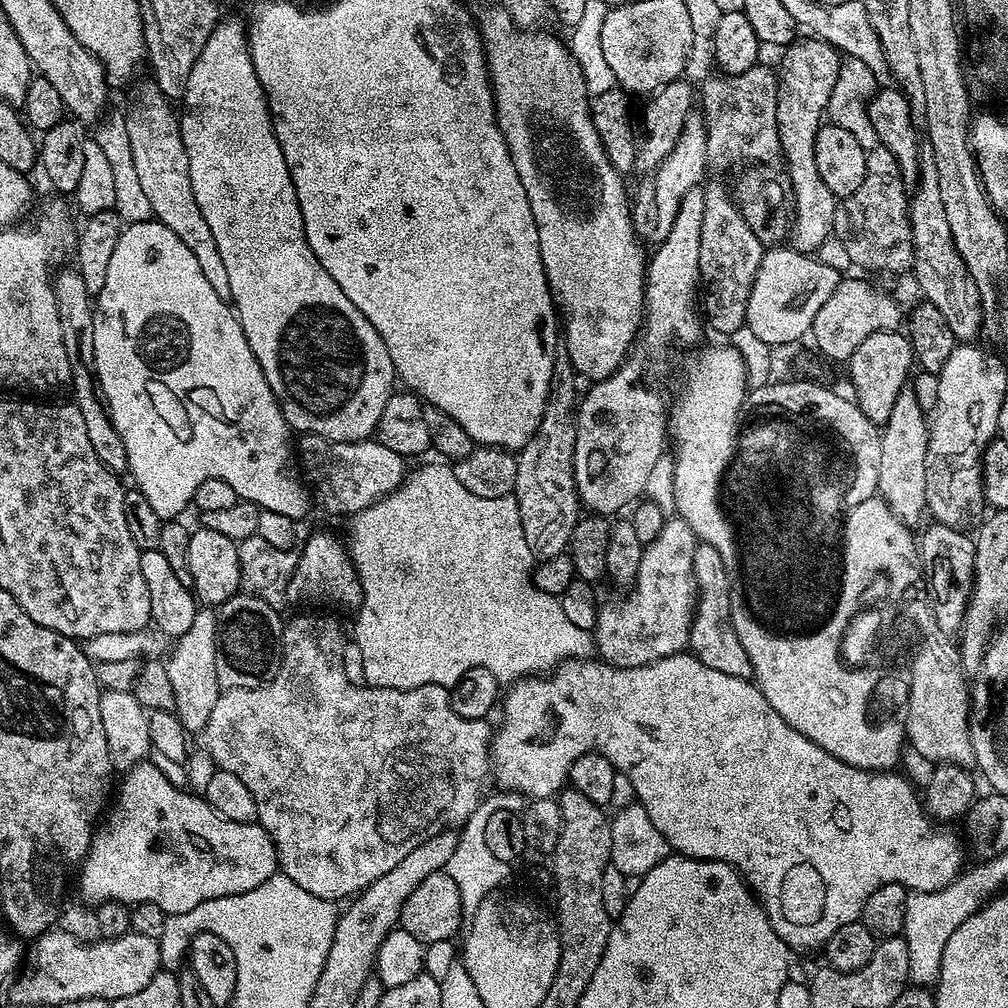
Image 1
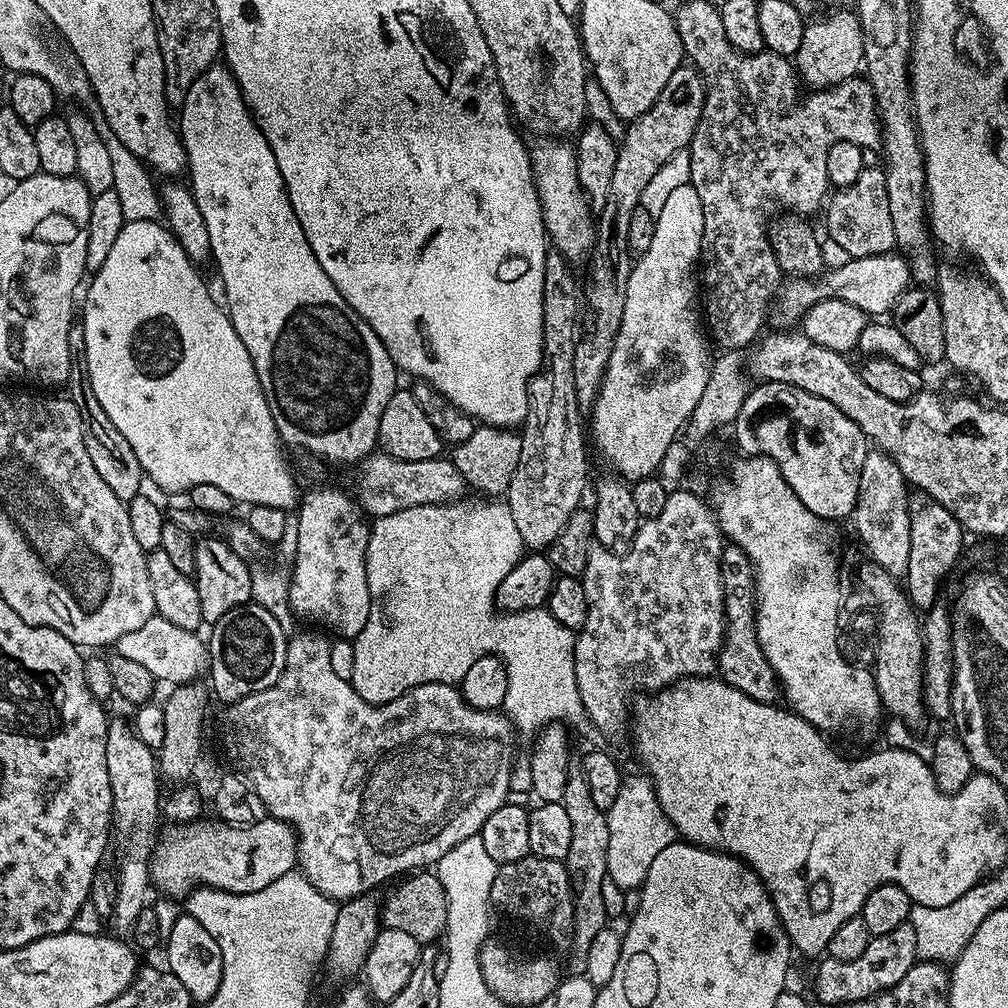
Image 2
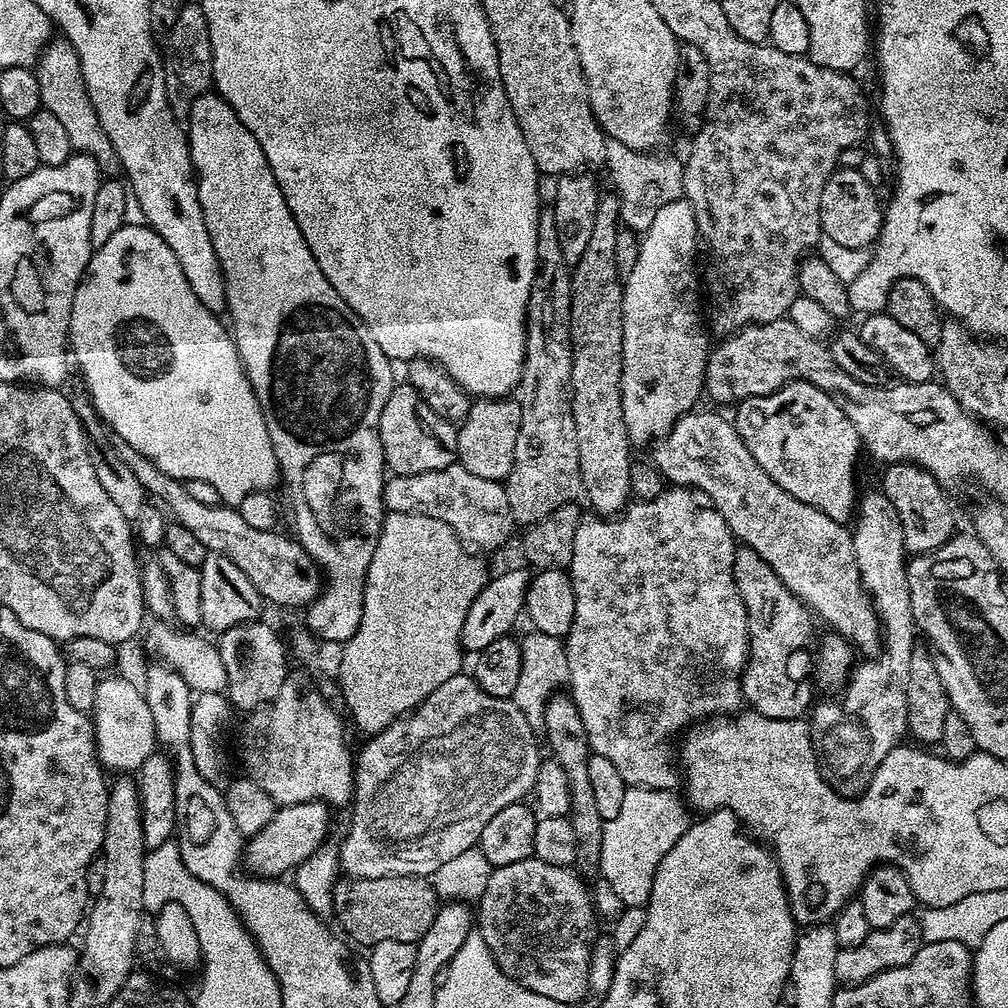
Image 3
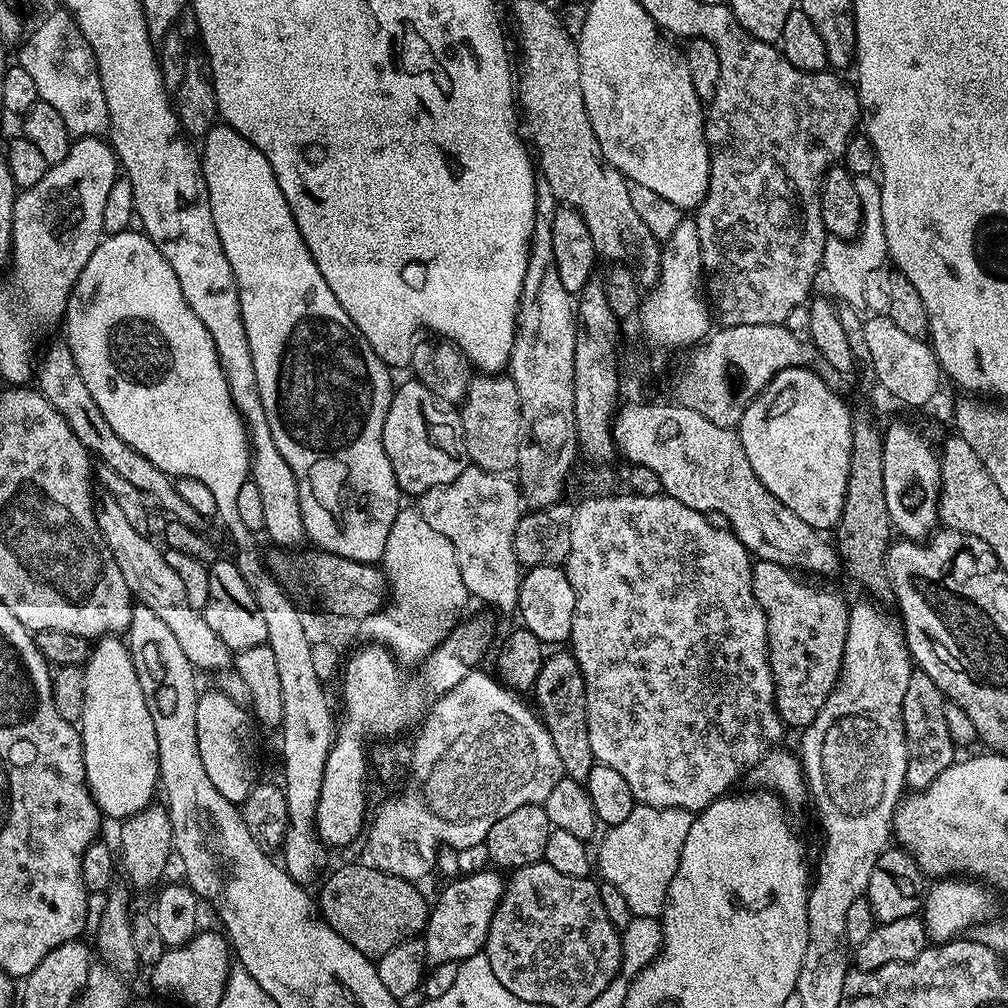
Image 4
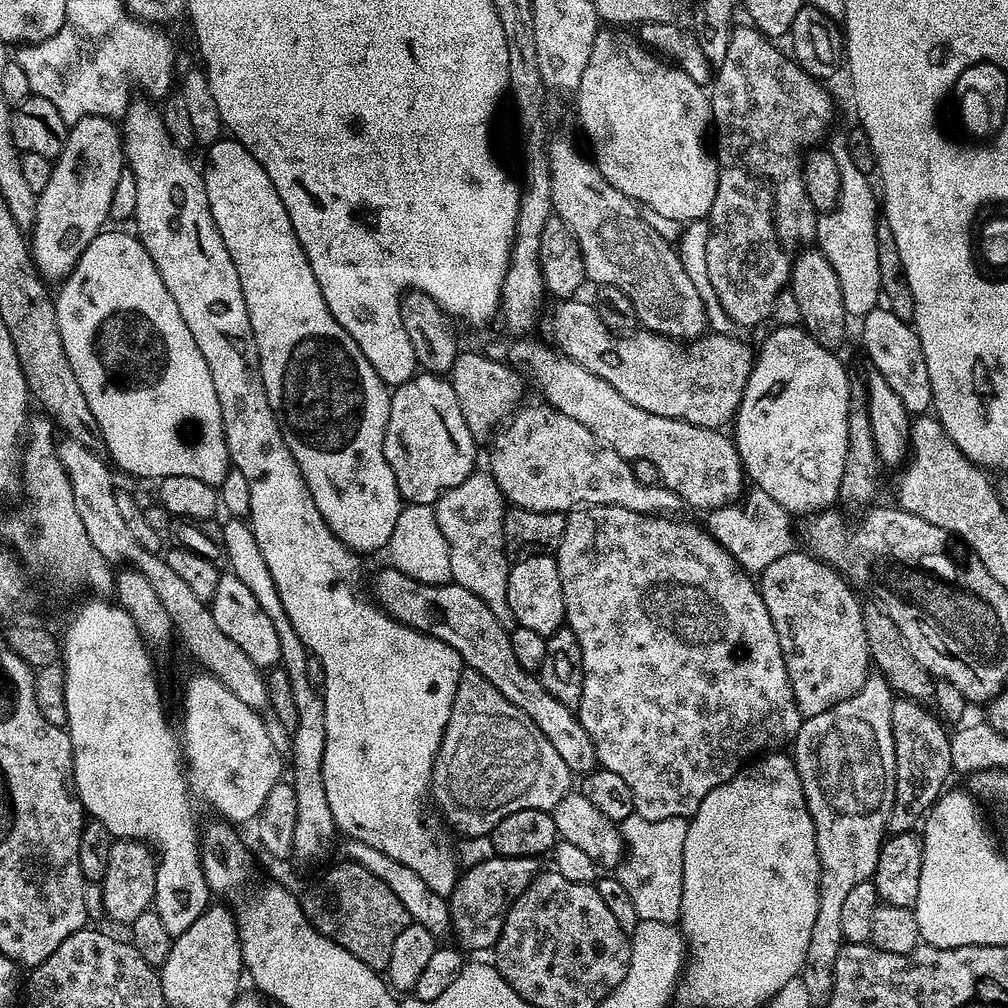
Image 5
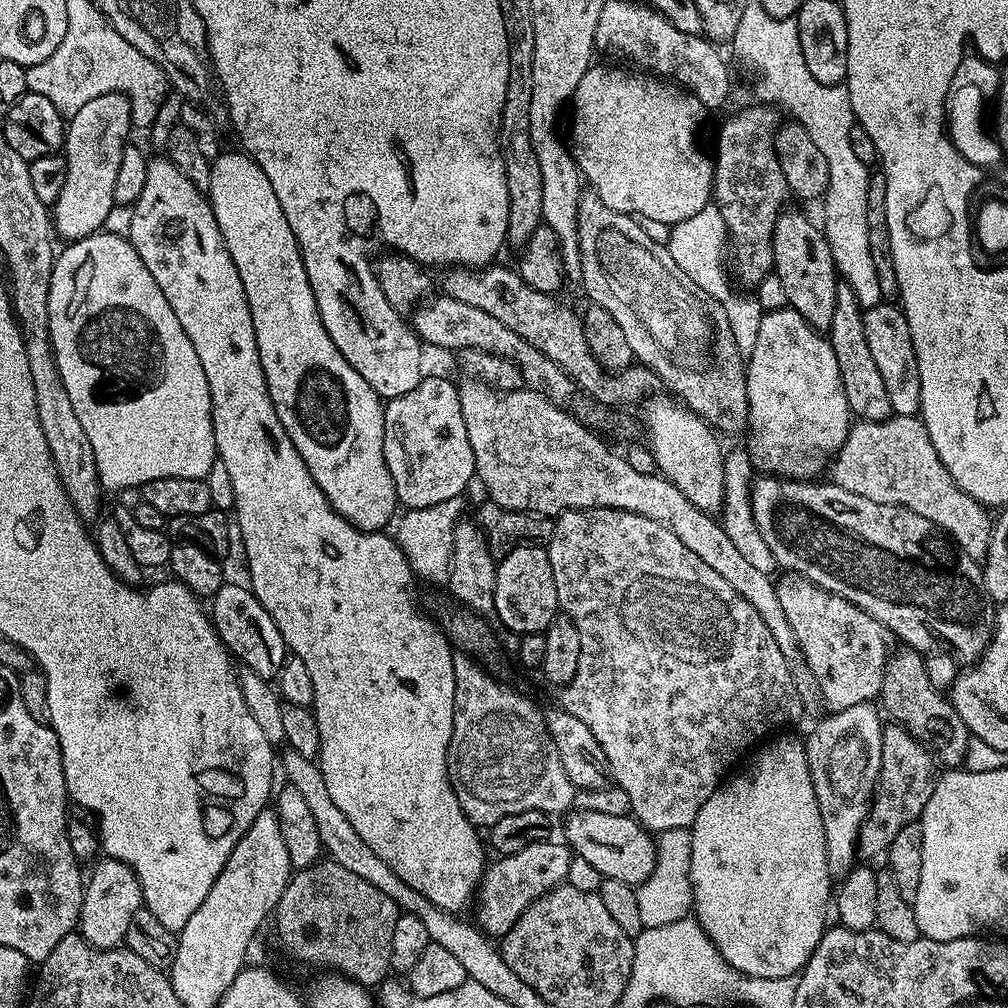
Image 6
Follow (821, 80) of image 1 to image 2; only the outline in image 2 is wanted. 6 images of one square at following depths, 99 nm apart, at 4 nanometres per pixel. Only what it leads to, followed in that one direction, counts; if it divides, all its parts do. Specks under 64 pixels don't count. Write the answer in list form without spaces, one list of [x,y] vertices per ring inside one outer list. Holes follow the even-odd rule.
[[[855,11],[832,12],[825,20],[816,20],[805,27],[802,46],[798,46],[794,63],[796,71],[809,89],[832,88],[844,80],[853,79],[864,62],[864,35]]]

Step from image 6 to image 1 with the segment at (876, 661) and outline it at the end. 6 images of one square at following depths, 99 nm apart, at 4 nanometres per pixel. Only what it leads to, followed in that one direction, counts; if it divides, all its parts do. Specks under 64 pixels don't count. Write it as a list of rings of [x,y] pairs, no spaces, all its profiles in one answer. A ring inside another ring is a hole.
[[[700,542],[694,552],[694,578],[696,579],[696,614],[692,617],[692,630],[688,643],[692,655],[698,657],[706,666],[730,674],[730,678],[752,680],[750,654],[746,654],[742,642],[738,642],[738,630],[732,621],[732,580],[728,577],[729,565],[722,562],[722,554],[714,546]]]

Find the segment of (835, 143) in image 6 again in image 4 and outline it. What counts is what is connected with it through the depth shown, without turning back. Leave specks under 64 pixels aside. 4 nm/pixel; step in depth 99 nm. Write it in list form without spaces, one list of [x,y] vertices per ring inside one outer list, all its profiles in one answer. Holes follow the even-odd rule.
[[[875,175],[854,178],[855,192],[862,206],[860,231],[851,238],[828,238],[824,241],[823,275],[828,275],[828,284],[836,291],[837,296],[848,306],[860,306],[868,292],[868,279],[872,272],[883,266],[890,253],[886,242],[884,226],[884,195],[881,181]]]

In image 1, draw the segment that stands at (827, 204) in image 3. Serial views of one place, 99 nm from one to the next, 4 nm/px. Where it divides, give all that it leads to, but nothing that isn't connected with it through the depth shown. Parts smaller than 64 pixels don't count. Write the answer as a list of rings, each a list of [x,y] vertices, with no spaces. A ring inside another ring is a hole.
[[[877,146],[868,152],[866,158],[866,174],[862,178],[862,186],[854,190],[854,194],[843,197],[837,203],[832,227],[835,239],[846,246],[853,265],[858,269],[865,268],[868,272],[908,272],[912,267],[914,248],[912,246],[912,231],[908,217],[909,193],[904,193],[906,181],[900,174],[900,167],[894,154],[883,146]]]

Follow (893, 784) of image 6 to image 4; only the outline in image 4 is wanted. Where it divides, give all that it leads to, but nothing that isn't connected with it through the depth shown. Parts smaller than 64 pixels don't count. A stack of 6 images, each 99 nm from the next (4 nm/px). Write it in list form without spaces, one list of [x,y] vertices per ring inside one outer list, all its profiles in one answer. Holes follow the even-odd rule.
[[[914,670],[910,674],[910,682],[906,686],[906,694],[902,697],[902,726],[906,738],[906,778],[905,785],[909,789],[919,790],[929,787],[939,779],[942,770],[946,770],[958,759],[958,745],[950,738],[950,729],[946,727],[946,697],[938,685],[930,678],[930,674]]]

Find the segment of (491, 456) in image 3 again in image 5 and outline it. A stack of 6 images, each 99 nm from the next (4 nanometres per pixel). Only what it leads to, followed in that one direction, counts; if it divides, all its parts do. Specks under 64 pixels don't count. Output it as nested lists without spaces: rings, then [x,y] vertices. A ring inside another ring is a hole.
[[[461,351],[452,367],[450,379],[454,394],[458,394],[458,406],[462,406],[462,418],[466,418],[466,426],[470,426],[470,434],[477,442],[487,441],[521,407],[525,377],[511,364],[492,360],[483,351]]]

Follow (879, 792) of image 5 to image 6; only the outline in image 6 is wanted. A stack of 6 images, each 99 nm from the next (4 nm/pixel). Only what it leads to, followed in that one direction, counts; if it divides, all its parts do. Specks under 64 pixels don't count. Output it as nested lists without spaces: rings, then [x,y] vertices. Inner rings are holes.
[[[875,703],[850,706],[841,712],[825,715],[825,720],[818,721],[816,729],[806,736],[805,748],[808,754],[808,765],[812,771],[814,794],[818,798],[818,810],[822,810],[822,830],[826,834],[826,858],[828,867],[833,877],[836,878],[847,876],[857,863],[856,843],[868,817],[868,812],[872,809],[872,801],[880,783],[882,734],[884,733],[884,724],[880,716],[882,717],[881,709]]]

